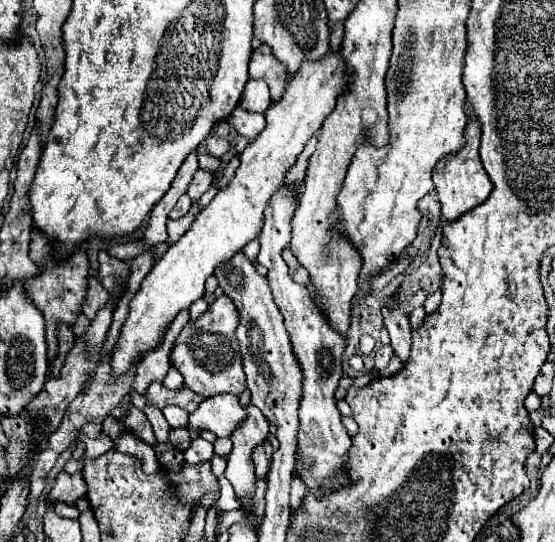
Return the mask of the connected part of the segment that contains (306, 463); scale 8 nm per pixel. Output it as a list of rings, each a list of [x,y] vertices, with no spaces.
[[[287,184],[273,194],[273,200],[265,208],[265,220],[263,228],[259,232],[259,244],[261,252],[257,256],[259,264],[263,264],[269,274],[269,286],[273,290],[275,304],[279,306],[283,318],[285,318],[285,328],[291,336],[293,342],[293,352],[301,362],[303,370],[303,398],[299,404],[299,460],[295,464],[299,476],[307,484],[307,492],[313,492],[315,496],[329,494],[335,488],[341,488],[347,480],[341,474],[345,468],[347,460],[347,450],[351,448],[351,438],[347,430],[341,424],[341,412],[335,406],[335,390],[341,378],[341,356],[345,350],[345,338],[335,332],[327,318],[313,306],[311,296],[305,286],[293,282],[287,274],[287,264],[281,258],[281,250],[289,244],[291,240],[291,216],[295,212],[295,200],[287,196]]]

